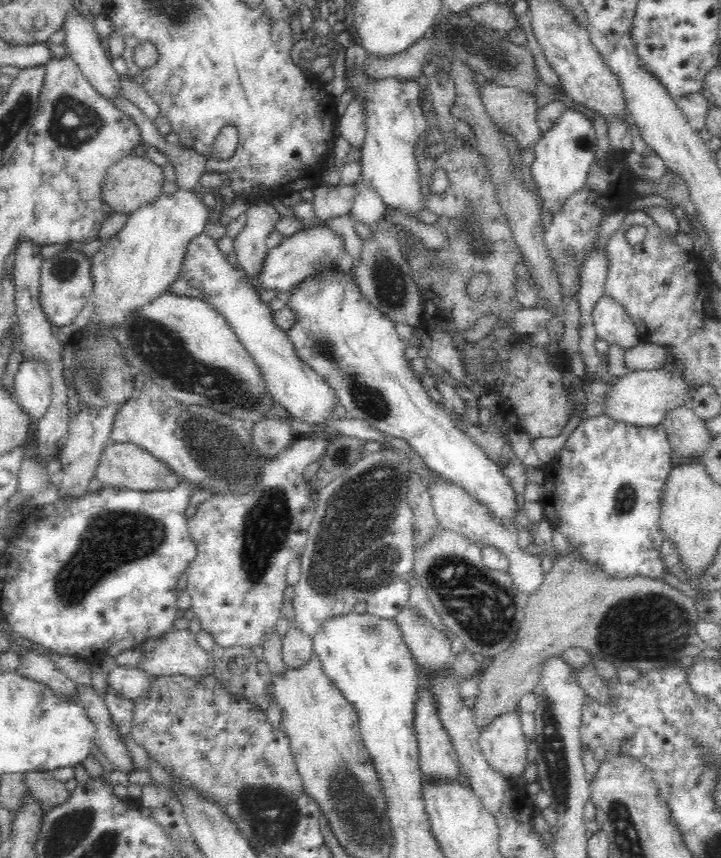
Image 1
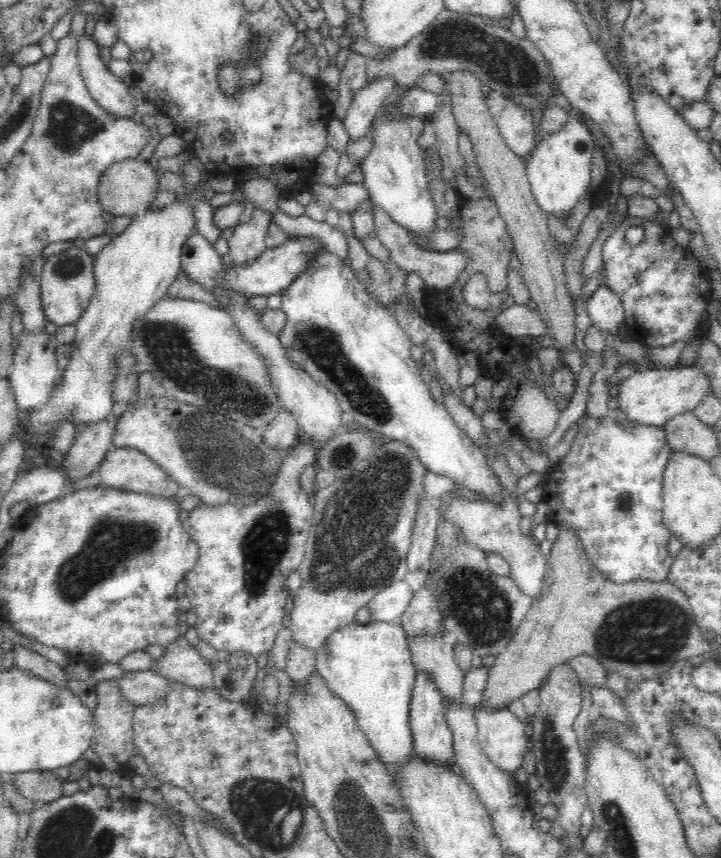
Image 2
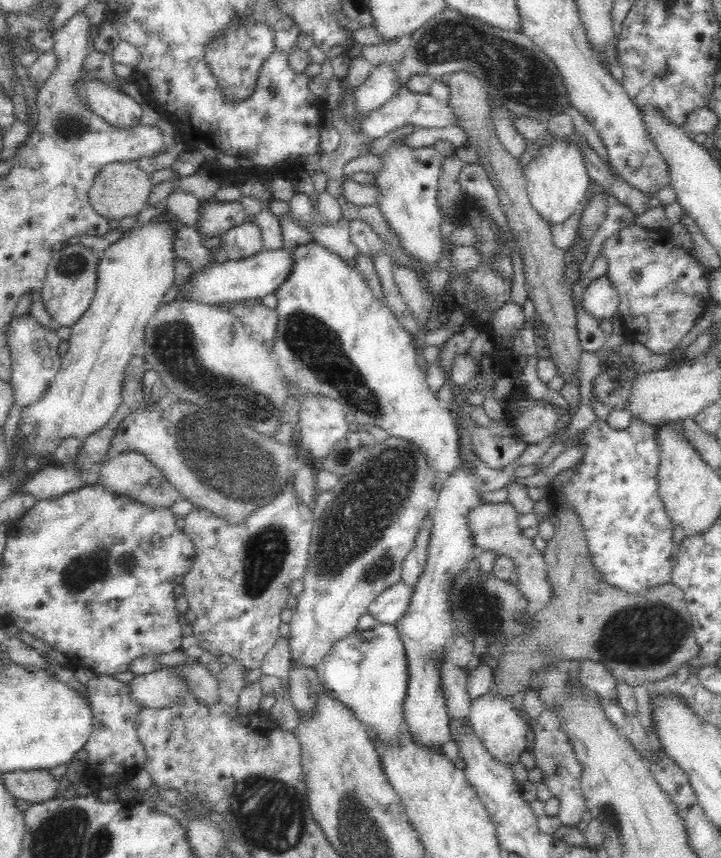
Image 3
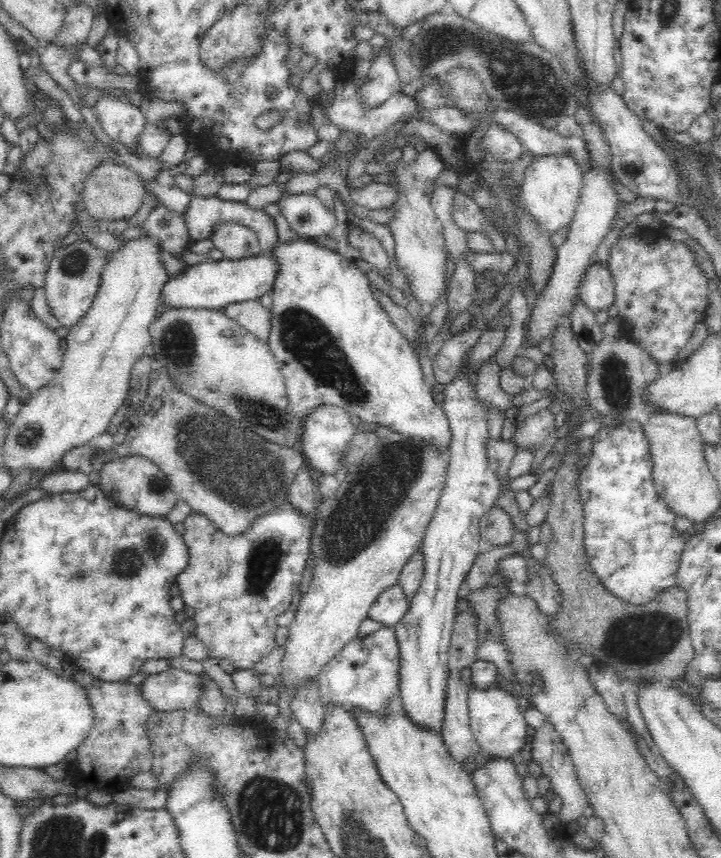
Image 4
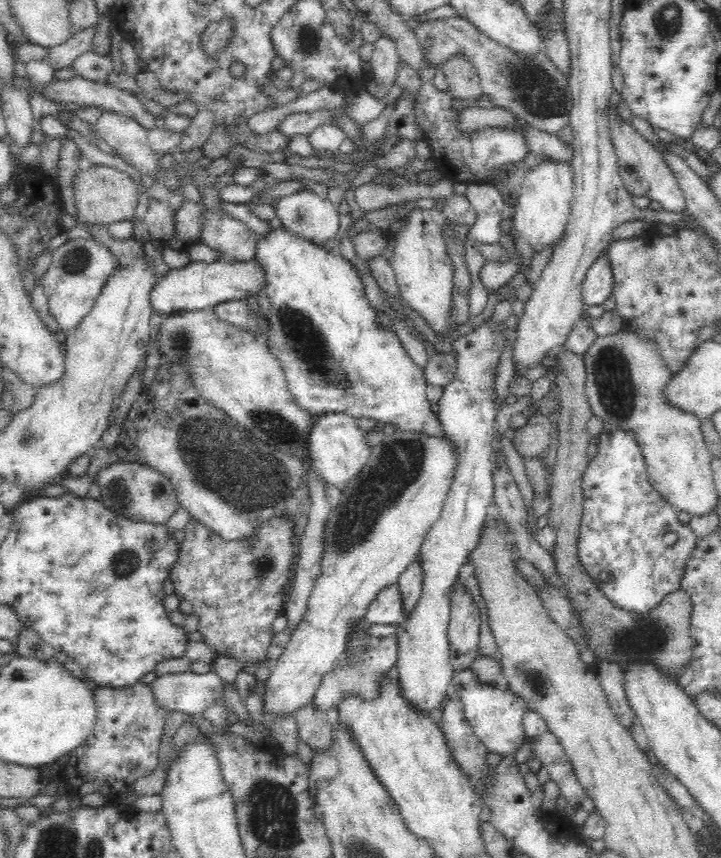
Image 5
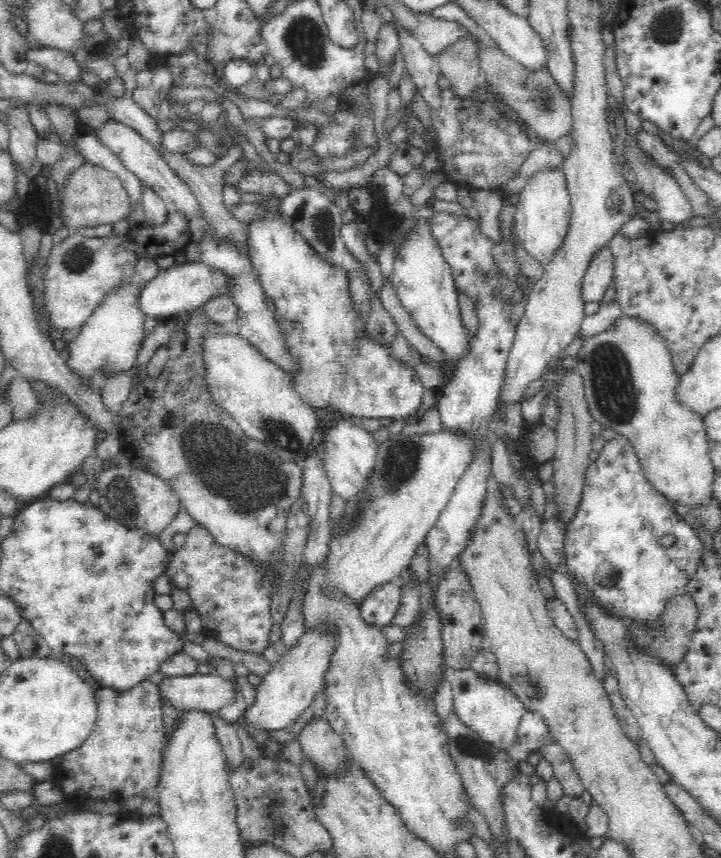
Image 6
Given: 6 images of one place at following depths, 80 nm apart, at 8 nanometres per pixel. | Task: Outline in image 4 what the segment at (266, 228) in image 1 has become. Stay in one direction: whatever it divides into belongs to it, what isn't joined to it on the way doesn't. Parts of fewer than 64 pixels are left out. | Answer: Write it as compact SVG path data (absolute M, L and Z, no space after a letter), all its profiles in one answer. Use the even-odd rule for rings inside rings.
M222 224L210 236L211 246L223 252L223 258L238 260L261 252L258 235L254 229L238 224Z

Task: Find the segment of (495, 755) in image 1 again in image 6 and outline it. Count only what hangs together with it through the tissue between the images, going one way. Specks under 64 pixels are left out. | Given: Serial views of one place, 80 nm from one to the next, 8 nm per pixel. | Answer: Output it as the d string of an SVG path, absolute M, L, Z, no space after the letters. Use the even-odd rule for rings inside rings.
M471 668L449 670L449 681L453 692L453 706L462 722L466 723L478 737L498 750L509 750L518 740L518 724L527 711L524 703L499 679L480 678Z

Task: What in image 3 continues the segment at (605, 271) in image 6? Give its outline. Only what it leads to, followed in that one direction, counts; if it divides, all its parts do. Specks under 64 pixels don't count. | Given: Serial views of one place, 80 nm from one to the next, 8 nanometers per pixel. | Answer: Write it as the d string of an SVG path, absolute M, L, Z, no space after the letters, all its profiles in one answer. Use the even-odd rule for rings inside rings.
M607 275L592 280L582 294L582 307L596 321L612 322L619 313L620 297Z

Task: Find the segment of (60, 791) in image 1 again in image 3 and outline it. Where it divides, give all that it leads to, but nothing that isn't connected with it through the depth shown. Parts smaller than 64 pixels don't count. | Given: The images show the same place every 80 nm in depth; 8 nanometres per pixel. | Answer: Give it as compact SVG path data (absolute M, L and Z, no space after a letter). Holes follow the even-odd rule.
M50 770L16 771L4 773L2 778L7 792L16 799L40 803L58 794L60 778Z

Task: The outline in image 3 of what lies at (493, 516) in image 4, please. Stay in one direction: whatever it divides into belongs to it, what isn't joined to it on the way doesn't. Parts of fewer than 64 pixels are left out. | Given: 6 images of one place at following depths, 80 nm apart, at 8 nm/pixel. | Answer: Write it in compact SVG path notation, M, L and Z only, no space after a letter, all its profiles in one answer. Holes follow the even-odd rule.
M506 500L502 503L480 503L466 512L466 525L471 534L475 554L492 550L498 556L506 556L516 569L516 581L520 592L532 602L545 605L551 597L551 588L546 578L546 565L543 553L536 549L534 540L522 534L518 528L520 515L513 504Z

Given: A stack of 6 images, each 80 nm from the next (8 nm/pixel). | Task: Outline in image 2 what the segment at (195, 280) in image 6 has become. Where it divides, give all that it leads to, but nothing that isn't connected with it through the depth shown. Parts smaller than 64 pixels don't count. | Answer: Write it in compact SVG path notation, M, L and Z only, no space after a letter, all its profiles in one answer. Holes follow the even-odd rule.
M300 235L291 239L286 239L280 246L267 248L250 266L240 266L238 264L228 267L226 270L226 280L224 283L228 287L240 289L246 295L281 295L300 274L304 274L308 270L308 264L314 262L320 252L328 252L326 243L320 237Z

